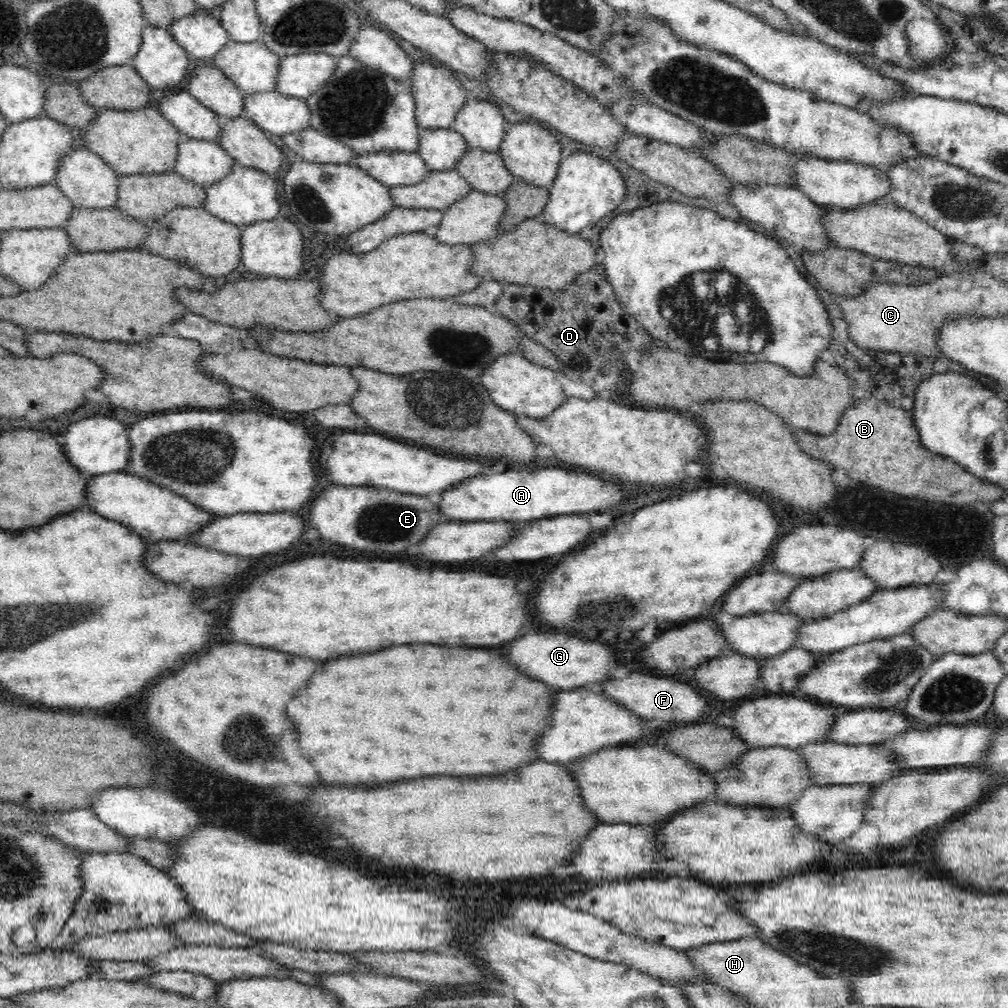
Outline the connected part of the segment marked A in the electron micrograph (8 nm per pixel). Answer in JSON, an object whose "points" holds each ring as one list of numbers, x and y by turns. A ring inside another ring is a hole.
{"points":[[548,464,538,472,522,468,522,472,510,470,494,476,478,476,462,482,462,486,452,486,434,495,438,513,445,521,500,522,500,520,536,521,546,516,592,512,598,508,608,508,620,504,624,498,622,488,612,482,604,482,588,473,576,472,561,466]]}

